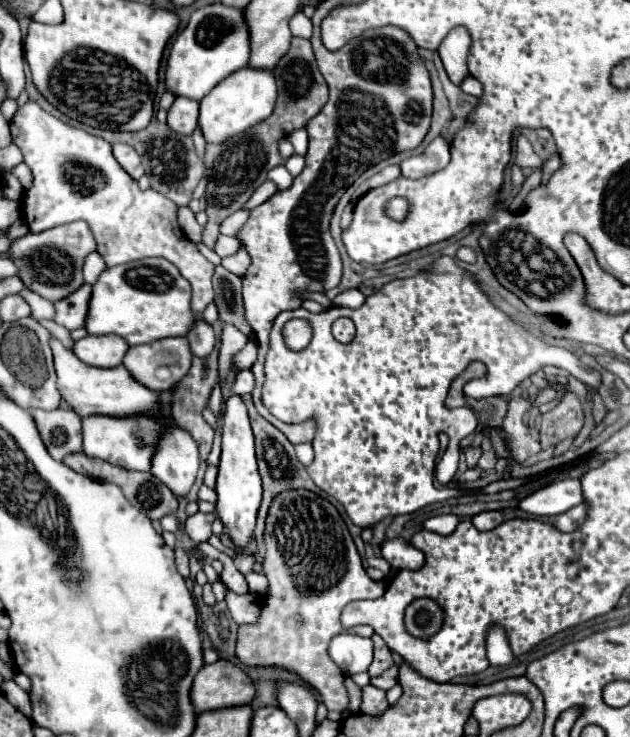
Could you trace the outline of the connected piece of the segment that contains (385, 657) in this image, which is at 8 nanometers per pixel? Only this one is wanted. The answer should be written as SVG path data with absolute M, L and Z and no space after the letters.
M373 634L373 642L375 642L375 658L369 666L369 676L375 678L379 674L383 674L387 668L393 666L393 654L387 648L387 644L383 642L383 638L379 638L377 634Z

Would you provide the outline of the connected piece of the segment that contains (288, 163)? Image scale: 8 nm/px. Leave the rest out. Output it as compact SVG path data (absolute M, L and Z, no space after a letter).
M293 154L289 160L285 160L285 168L291 172L291 176L301 174L303 166L305 166L305 158L303 158L303 156L299 156L299 154Z

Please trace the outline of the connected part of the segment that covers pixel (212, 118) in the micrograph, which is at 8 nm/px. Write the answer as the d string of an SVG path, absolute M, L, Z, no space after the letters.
M241 68L233 72L201 100L199 126L203 130L205 140L213 144L221 144L229 136L249 130L251 126L259 124L273 112L275 100L277 100L277 84L271 70Z

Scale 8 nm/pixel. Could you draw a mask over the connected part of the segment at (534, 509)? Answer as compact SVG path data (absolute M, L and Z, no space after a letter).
M567 478L533 492L525 500L521 500L519 508L533 516L557 516L581 502L583 496L581 496L579 480Z

